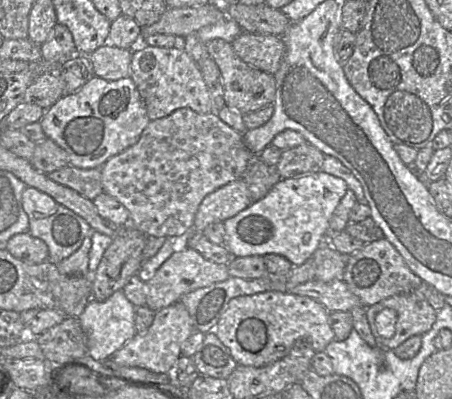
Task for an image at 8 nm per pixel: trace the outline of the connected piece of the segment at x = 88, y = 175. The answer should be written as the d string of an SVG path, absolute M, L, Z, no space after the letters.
M69 164L47 175L51 180L75 190L90 200L104 192L102 167L82 169Z

